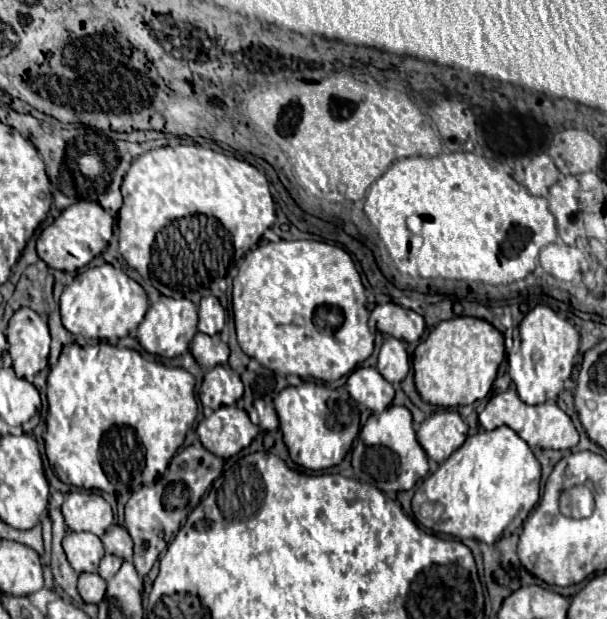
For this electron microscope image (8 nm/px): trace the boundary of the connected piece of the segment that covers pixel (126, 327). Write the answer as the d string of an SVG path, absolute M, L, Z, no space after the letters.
M103 264L99 268L89 268L81 272L73 284L69 284L61 294L61 318L63 326L71 334L81 334L83 338L99 338L99 340L117 340L131 334L131 330L137 330L141 324L149 300L145 290L129 278L123 270L113 268L111 264Z

